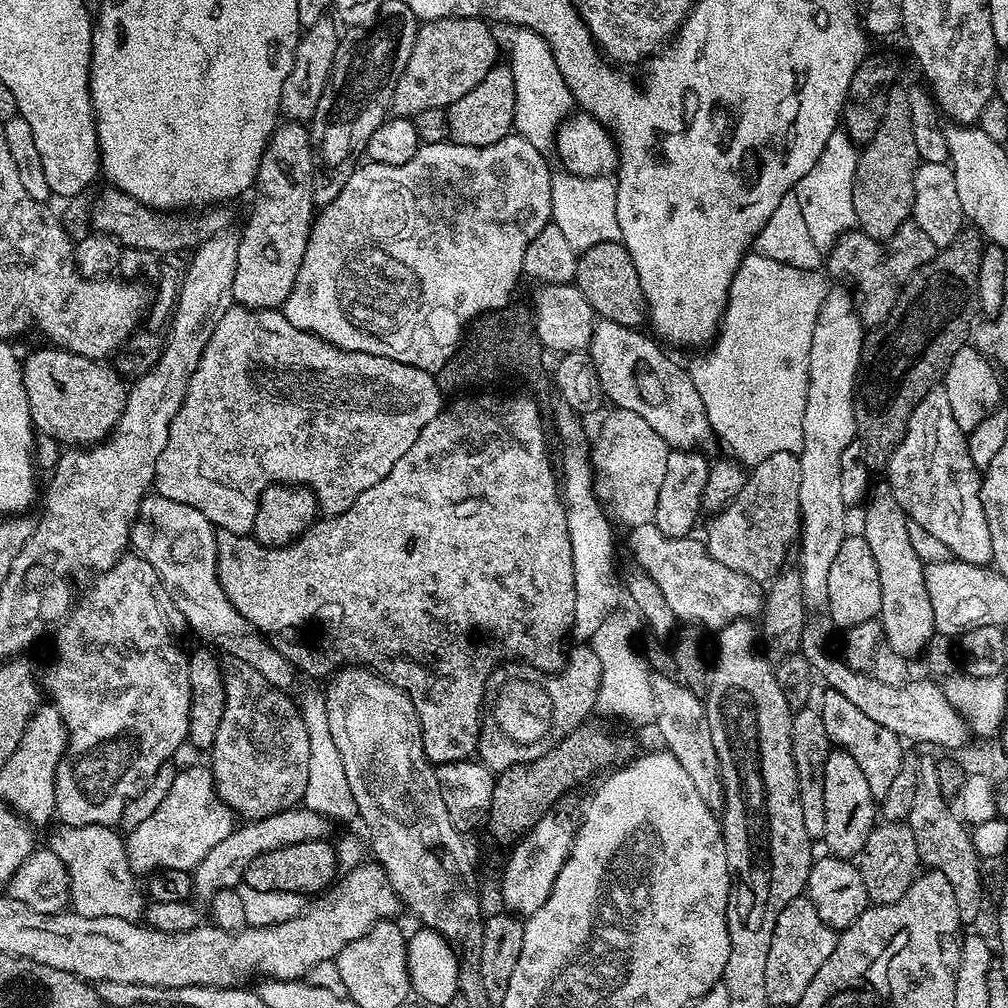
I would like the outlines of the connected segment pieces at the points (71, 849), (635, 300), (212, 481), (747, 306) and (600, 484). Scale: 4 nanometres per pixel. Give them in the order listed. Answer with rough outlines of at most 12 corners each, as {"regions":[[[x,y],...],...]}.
{"regions":[[[60,824],[46,844],[68,871],[71,911],[139,921],[146,896],[125,837]],[[620,240],[579,253],[574,283],[599,319],[637,329],[648,303]],[[283,311],[214,326],[155,495],[251,533],[340,516],[439,414],[433,373]],[[745,256],[687,365],[741,465],[799,454],[820,270]],[[613,407],[591,441],[596,497],[652,523],[670,449]]]}

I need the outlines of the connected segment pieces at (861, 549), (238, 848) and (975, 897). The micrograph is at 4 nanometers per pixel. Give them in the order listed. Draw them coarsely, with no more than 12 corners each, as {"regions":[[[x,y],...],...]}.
{"regions":[[[863,534],[830,565],[827,619],[840,630],[877,619],[882,585]],[[303,806],[233,827],[191,873],[211,901],[239,888],[270,850],[322,840],[330,820]],[[921,759],[906,822],[921,865],[946,874],[960,919],[979,914],[982,860]]]}

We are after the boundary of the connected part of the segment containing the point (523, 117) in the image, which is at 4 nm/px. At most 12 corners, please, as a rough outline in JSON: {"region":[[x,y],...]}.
{"region":[[513,33],[514,128],[553,147],[574,101],[547,41]]}

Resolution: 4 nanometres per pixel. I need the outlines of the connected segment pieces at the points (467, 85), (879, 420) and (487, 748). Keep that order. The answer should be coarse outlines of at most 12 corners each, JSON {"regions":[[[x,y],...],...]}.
{"regions":[[[471,16],[416,30],[391,115],[447,110],[496,67]],[[965,227],[865,335],[852,401],[870,470],[978,317]],[[591,646],[558,672],[490,674],[478,756],[493,773],[542,758],[593,715]]]}

